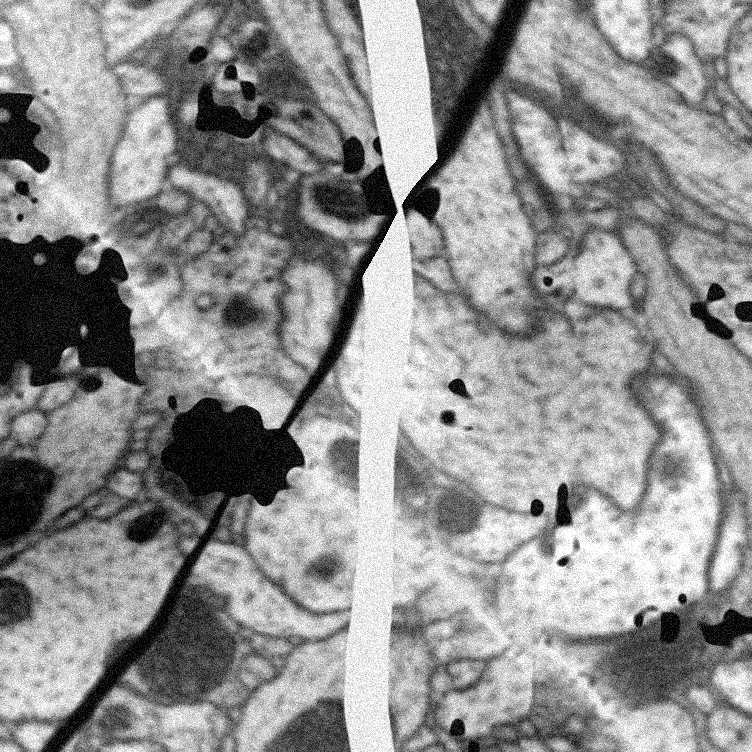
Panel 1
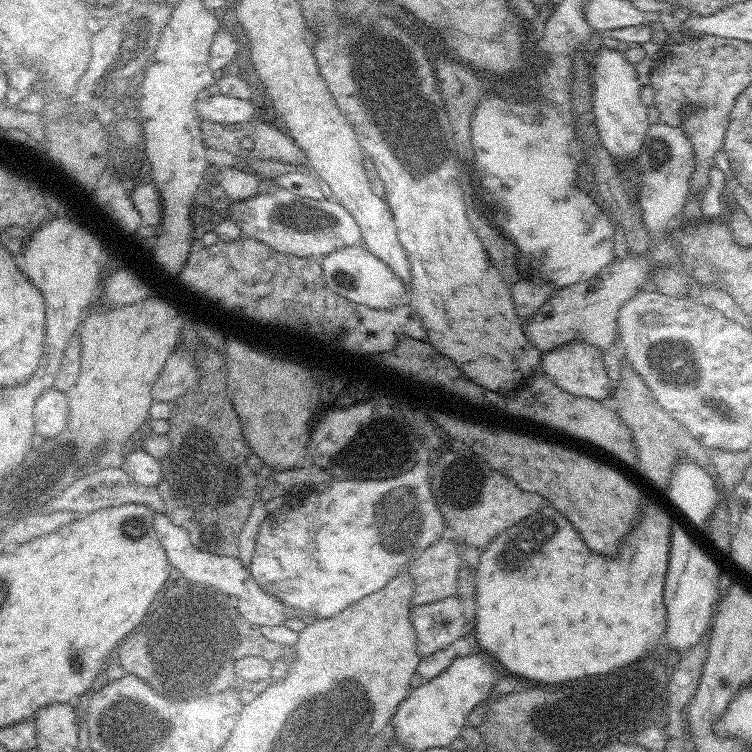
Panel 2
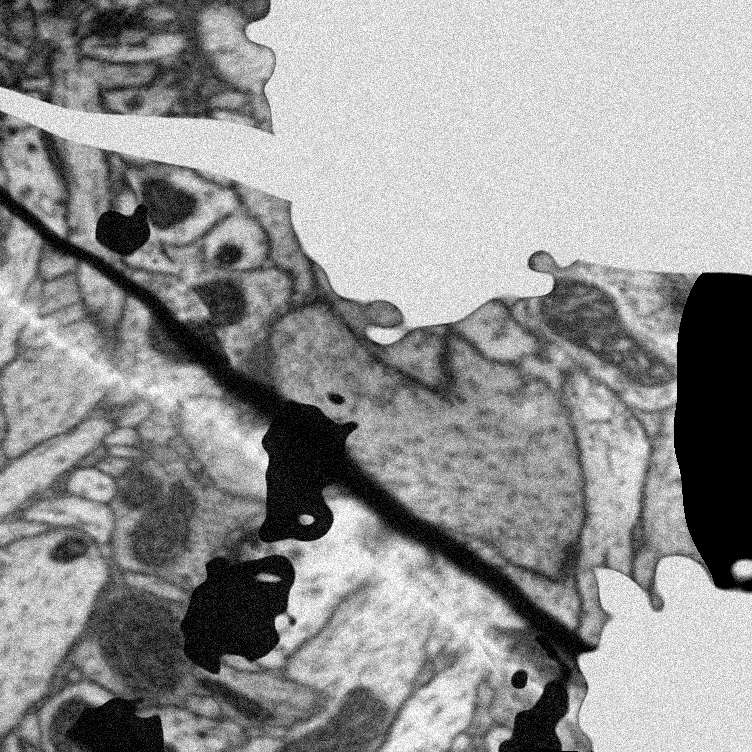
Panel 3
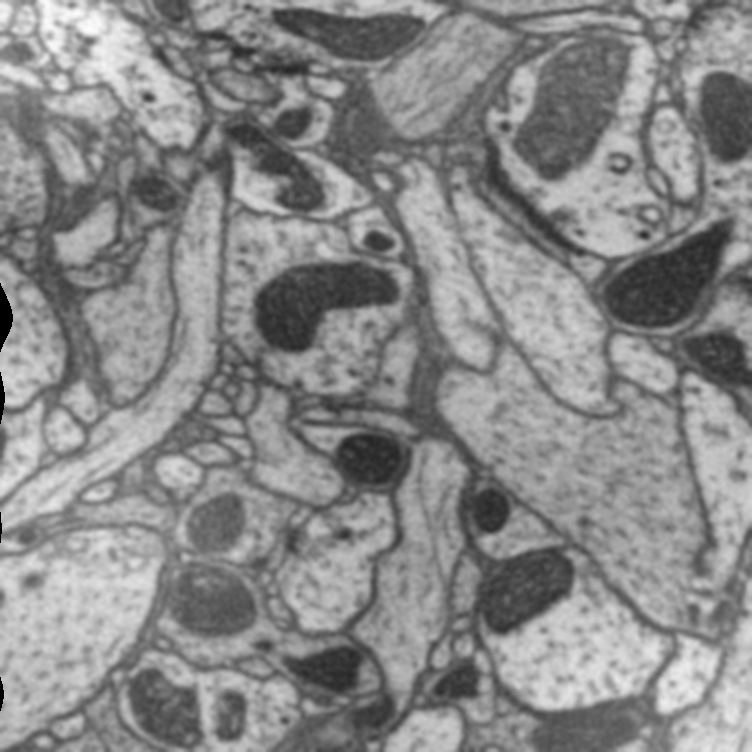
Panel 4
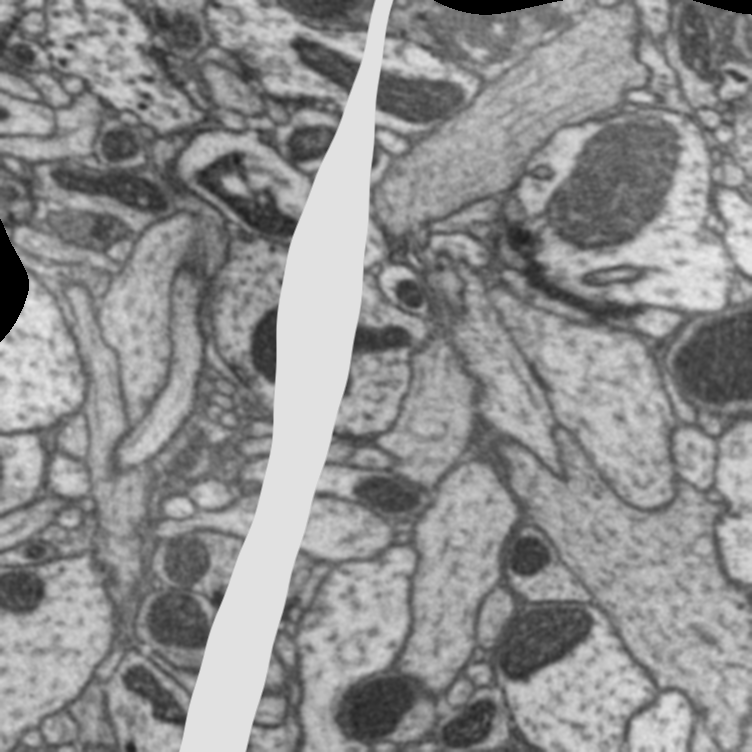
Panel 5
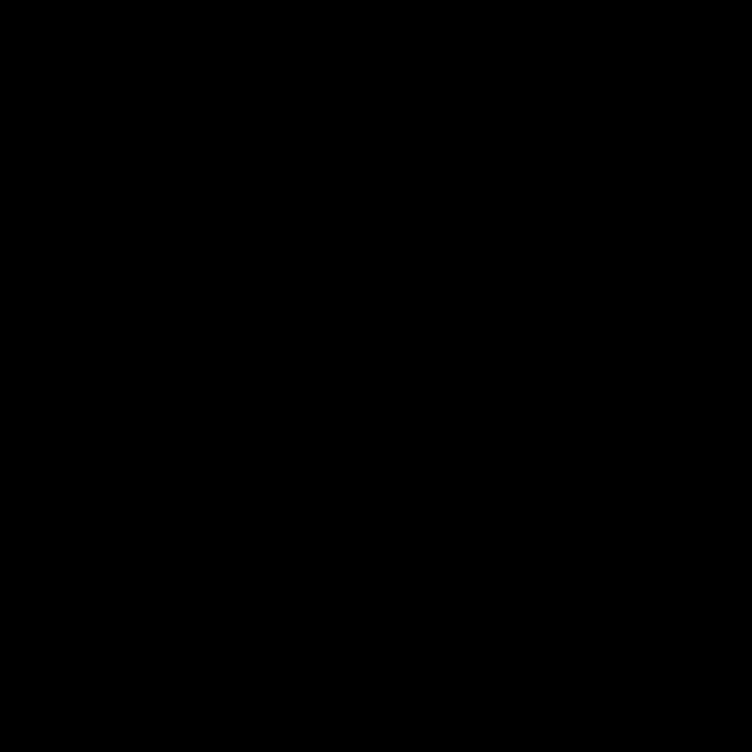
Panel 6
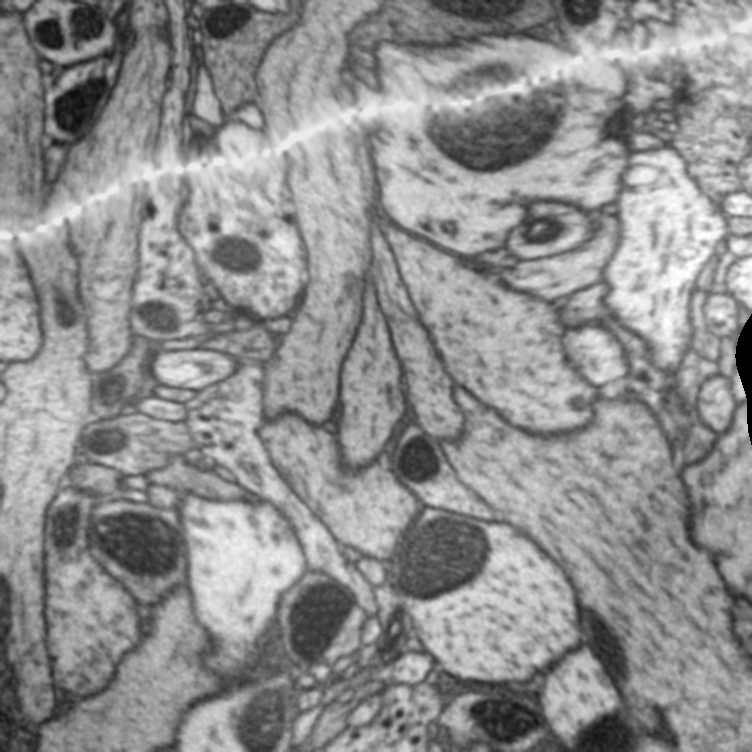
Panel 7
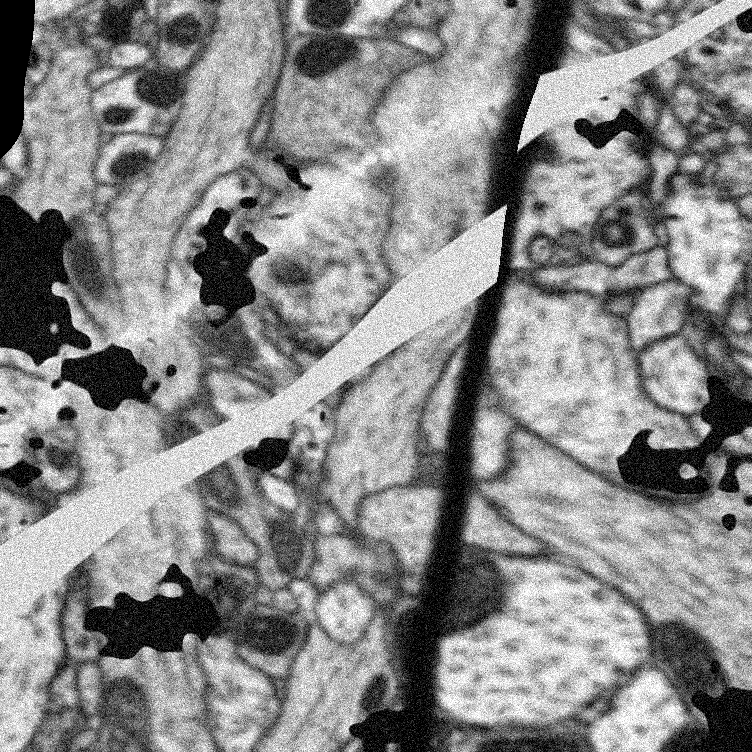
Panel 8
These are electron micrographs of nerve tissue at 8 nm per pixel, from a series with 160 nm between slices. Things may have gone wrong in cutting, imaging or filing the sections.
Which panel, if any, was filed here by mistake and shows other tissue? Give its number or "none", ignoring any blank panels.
none

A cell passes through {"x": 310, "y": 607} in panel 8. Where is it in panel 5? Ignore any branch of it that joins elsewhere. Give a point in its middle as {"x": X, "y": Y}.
{"x": 354, "y": 631}

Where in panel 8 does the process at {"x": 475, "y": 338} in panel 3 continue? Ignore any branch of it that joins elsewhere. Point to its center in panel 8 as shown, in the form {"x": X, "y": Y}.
{"x": 672, "y": 373}

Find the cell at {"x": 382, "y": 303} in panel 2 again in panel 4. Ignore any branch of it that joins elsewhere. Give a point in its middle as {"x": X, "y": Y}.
{"x": 370, "y": 229}

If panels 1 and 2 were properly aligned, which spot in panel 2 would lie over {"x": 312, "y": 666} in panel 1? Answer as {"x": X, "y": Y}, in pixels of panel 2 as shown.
{"x": 322, "y": 659}

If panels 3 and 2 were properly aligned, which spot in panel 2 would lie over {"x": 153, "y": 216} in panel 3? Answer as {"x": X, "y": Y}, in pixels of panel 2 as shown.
{"x": 260, "y": 224}

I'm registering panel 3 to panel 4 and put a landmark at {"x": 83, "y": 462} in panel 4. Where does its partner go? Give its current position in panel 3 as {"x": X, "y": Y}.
{"x": 2, "y": 490}

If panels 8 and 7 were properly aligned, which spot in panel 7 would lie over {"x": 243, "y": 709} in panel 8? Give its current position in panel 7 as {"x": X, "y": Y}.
{"x": 76, "y": 621}

